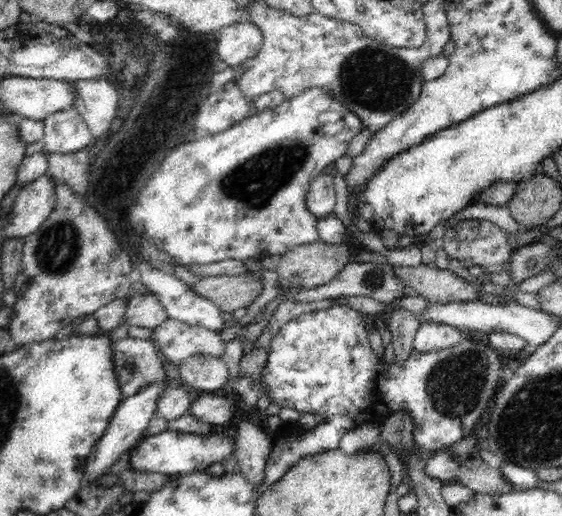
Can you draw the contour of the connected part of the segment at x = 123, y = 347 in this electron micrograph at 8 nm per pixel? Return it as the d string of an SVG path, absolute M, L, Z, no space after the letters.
M126 337L113 342L113 365L123 398L135 396L143 388L163 383L170 367L156 343L150 339Z

